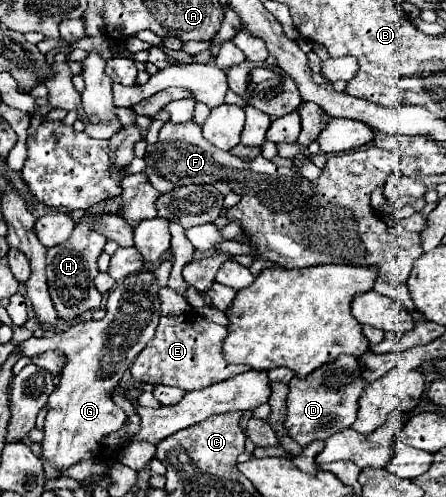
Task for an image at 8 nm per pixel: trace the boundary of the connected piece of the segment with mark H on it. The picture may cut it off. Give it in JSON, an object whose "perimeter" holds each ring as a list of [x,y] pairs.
{"perimeter":[[[119,197],[107,199],[103,203],[93,205],[91,209],[85,209],[83,217],[75,223],[75,229],[71,233],[71,239],[67,243],[55,245],[47,249],[47,285],[51,293],[51,301],[63,319],[75,319],[79,313],[89,311],[89,309],[99,309],[101,307],[101,293],[95,289],[93,279],[99,273],[97,271],[97,259],[103,253],[103,247],[107,243],[107,237],[99,231],[93,231],[93,217],[99,215],[119,215]]]}

